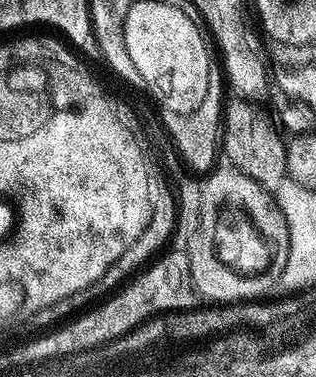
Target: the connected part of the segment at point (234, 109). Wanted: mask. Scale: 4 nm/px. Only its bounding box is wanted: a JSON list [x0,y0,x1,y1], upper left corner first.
[224,97,286,189]

